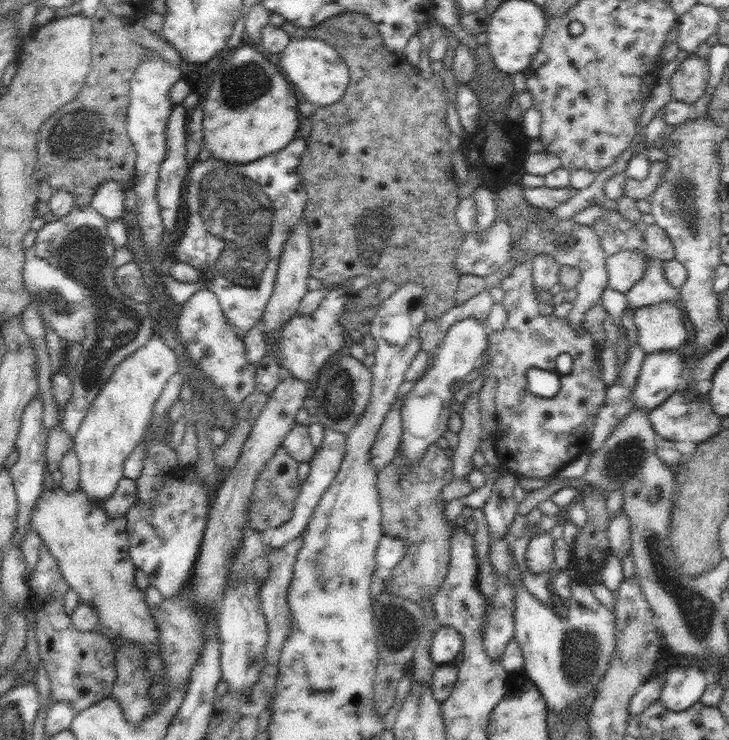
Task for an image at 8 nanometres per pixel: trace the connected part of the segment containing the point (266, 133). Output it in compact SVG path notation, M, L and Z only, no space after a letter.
M246 42L227 55L207 85L203 142L215 159L246 164L279 152L296 138L301 118L298 104L302 100L280 67L252 44Z

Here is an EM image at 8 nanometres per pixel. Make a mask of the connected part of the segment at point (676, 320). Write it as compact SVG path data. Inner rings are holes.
M659 302L634 309L637 341L646 354L661 349L678 349L686 342L682 306L676 302Z

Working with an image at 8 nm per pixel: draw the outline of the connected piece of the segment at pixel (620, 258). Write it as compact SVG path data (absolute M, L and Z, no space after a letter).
M621 250L608 256L605 265L608 287L625 294L645 275L649 262L644 253Z

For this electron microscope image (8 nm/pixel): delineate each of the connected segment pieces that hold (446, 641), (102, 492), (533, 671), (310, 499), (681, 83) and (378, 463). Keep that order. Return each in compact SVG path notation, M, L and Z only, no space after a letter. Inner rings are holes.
M439 625L434 630L430 657L436 666L451 664L462 648L462 635L455 628Z
M153 334L145 345L137 348L121 363L118 363L111 372L110 378L102 385L73 438L75 442L73 448L80 465L79 486L94 504L102 508L103 500L106 500L106 497L115 491L118 481L124 477L123 464L138 443L145 438L154 405L157 403L162 389L170 377L175 375L178 368L180 368L180 364L178 364L178 356L174 350L170 349L162 338Z
M510 552L510 572L500 583L510 584L514 588L516 603L514 618L514 638L523 655L527 677L534 682L551 708L562 719L573 720L569 713L577 700L597 692L600 681L610 669L617 645L615 635L615 607L607 607L598 602L588 584L574 580L570 582L571 598L567 601L569 608L565 619L560 617L554 607L547 607L538 601L523 586L522 571Z
M325 428L323 434L322 444L316 449L313 459L309 462L310 473L309 477L301 484L300 492L296 497L296 502L292 510L292 519L280 525L280 527L270 530L266 535L266 541L270 544L272 549L279 549L284 546L286 542L290 542L293 538L301 536L306 529L308 522L310 522L311 515L326 492L326 489L332 484L334 478L337 477L338 469L343 463L344 453L346 452L346 437L345 434L334 430L333 428Z
M696 54L689 56L674 71L670 79L670 90L674 101L692 106L699 99L709 94L709 60L703 60Z
M403 399L396 400L387 412L371 448L370 460L379 473L396 456L401 444L402 421L401 406Z

